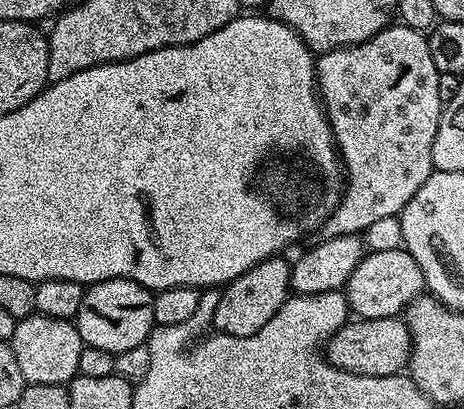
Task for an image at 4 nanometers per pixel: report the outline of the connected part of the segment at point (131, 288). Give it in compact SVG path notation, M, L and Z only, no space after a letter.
M111 278L101 282L91 283L82 296L82 308L78 308L74 319L78 332L85 346L102 348L111 354L120 355L128 349L145 345L148 335L154 329L154 308L152 307L153 291L129 278Z

